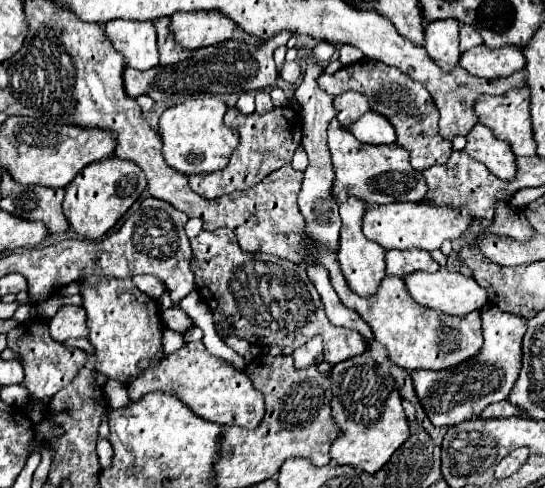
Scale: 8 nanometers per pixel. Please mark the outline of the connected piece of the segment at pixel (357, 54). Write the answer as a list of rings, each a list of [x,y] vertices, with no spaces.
[[[344,44],[344,46],[340,48],[340,62],[342,62],[344,66],[350,66],[350,64],[362,60],[362,58],[364,58],[364,54],[362,54],[358,48],[354,48],[354,46]]]

